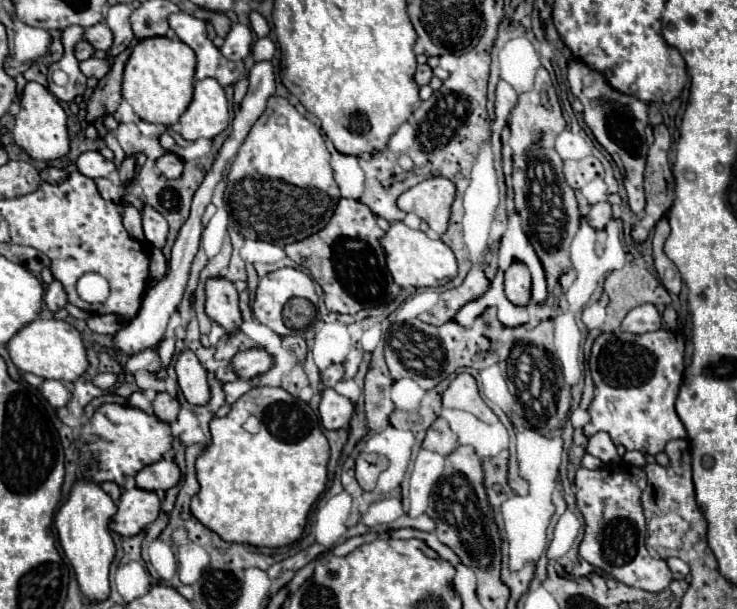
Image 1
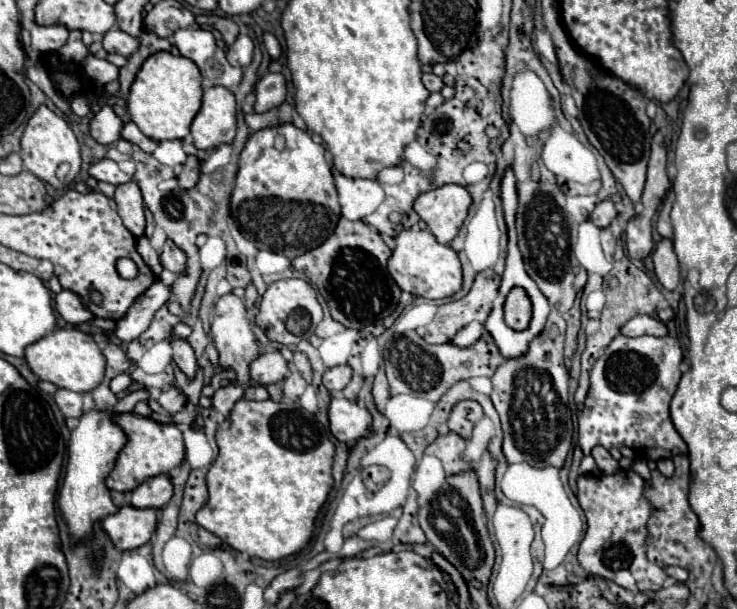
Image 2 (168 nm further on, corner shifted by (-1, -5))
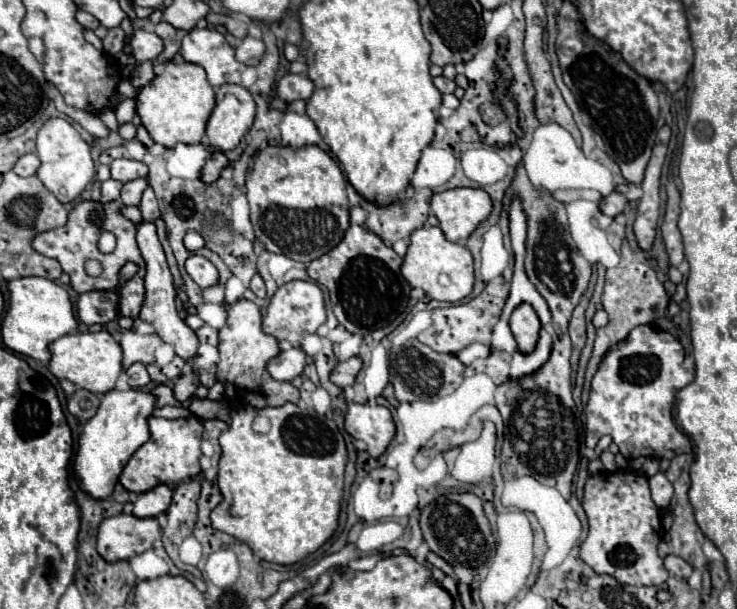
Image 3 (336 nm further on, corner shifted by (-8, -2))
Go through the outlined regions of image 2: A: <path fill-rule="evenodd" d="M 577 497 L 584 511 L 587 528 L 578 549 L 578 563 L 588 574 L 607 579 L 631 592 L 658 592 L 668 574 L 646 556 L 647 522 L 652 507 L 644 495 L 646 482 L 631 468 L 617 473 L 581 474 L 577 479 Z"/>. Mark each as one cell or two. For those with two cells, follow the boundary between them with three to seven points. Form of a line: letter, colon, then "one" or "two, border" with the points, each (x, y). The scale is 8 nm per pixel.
A: one

